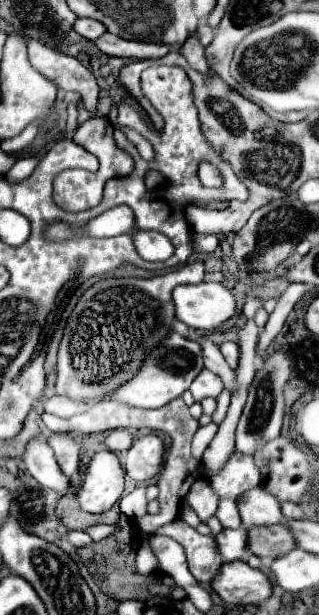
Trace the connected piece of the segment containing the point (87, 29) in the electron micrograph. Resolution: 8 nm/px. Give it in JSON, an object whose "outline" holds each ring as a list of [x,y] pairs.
{"outline":[[[77,19],[73,27],[75,27],[75,31],[79,35],[83,35],[89,41],[95,41],[97,37],[101,37],[107,31],[105,25],[99,23],[99,21],[95,21],[95,19]]]}

